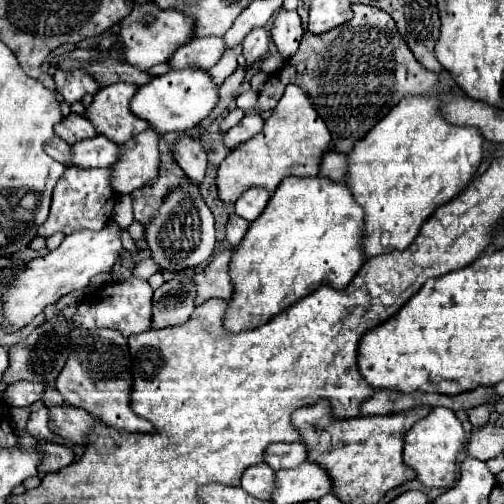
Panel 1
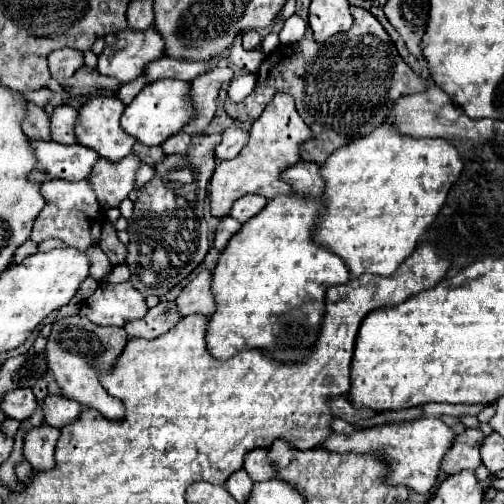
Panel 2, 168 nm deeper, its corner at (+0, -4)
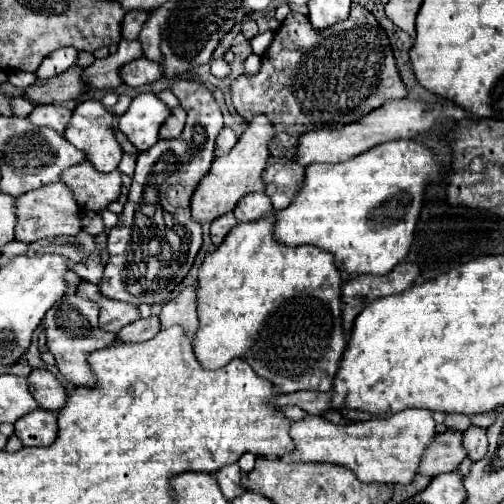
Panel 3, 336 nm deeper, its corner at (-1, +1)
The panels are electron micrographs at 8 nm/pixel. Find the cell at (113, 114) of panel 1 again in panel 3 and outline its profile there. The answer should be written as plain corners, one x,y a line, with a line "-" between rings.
90,98
86,102
80,102
74,108
74,114
72,114
68,128
64,132
66,140
72,142
78,150
84,150
86,158
96,166
96,170
102,170
102,172
110,172
110,170
118,168
118,164
122,160
122,146
116,140
112,122
114,122
114,114
110,114
100,100

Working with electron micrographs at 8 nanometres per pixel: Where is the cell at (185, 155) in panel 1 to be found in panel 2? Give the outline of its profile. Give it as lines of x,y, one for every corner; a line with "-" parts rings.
179,131
177,135
173,135
173,137
169,137
161,147
163,147
163,151
165,153
185,153
187,151
187,147
189,147
189,141
191,141
191,137
185,133
185,131

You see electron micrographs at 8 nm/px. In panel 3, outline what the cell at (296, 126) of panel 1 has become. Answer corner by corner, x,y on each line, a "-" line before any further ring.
258,114
254,116
254,120
246,126
244,134
240,136
238,144
230,150
230,154
214,158
210,172
206,174
206,178
198,184
194,196
192,196
192,218
196,222
212,222
218,216
224,216
228,212
234,210
236,202
250,194
250,192
264,192
264,180
262,180
262,172
268,164
270,158
270,142
274,140
276,130
274,124
270,122
270,118
266,114

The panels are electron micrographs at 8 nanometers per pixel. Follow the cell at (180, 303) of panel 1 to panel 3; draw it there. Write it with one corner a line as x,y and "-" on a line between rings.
150,316
150,318
140,318
130,322
128,326
124,326
118,332
118,340
120,342
144,342
148,338
154,338
160,330
160,322
158,316

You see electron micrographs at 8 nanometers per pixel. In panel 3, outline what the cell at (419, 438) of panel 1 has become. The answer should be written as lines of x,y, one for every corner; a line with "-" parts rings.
420,408
346,426
332,424
322,416
308,416
302,422
292,422
290,436
296,442
296,450
282,458
286,462
330,462
350,468
362,482
410,484
418,474
426,446
436,438
436,422
430,410

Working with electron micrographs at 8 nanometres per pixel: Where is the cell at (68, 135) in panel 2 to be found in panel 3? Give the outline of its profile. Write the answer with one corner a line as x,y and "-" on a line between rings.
44,104
44,106
36,106
32,110
32,114
28,116
28,120
34,126
48,126
48,128
56,130
58,134
64,134
70,118
72,118
72,110
66,108
64,104

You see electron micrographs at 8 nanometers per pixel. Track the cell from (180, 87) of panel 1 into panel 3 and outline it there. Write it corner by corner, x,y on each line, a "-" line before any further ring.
142,92
120,116
120,130
138,150
148,150
158,142
158,130
170,114
170,108
154,92

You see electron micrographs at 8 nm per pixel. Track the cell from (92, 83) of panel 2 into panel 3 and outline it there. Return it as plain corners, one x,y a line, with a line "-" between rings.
72,66
70,70
48,78
48,80
36,80
26,92
24,96
38,102
38,104
54,104
54,102
66,102
66,100
74,100
78,98
82,92
88,92
90,88
86,86
86,82
80,80
82,78
82,68
80,66

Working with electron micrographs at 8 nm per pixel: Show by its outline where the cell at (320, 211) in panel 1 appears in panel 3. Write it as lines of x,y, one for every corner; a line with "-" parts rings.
270,212
270,216
260,218
260,222
240,222
230,230
230,234
224,238
224,242
210,252
198,272
198,318
200,318
200,328
194,338
194,354
198,362
206,370
218,370
226,366
232,358
244,358
256,374
262,374
262,378
270,380
274,386
278,386
280,392
300,392
300,390
320,390
328,392
332,390
334,376
338,372
344,348
346,348
346,338
342,332
342,314
340,314
340,286
342,286
342,276
340,270
334,264
334,256
330,252
324,252
320,248
306,248
306,246
286,246
280,244
274,238
274,224
276,224
276,214

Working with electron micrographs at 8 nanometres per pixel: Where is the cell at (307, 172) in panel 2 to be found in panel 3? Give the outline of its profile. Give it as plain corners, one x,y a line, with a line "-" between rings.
294,160
270,164
264,170
264,182
266,182
266,194
270,196
276,210
282,210
290,206
294,196
304,184
304,172
306,168

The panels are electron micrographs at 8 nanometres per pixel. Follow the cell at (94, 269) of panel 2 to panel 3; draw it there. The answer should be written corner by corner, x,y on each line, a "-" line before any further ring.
82,230
78,236
56,236
56,238
44,238
44,240
32,242
28,246
26,254
28,256
42,256
48,252
64,254
72,262
82,262
96,252
96,242
94,242
94,236
90,236

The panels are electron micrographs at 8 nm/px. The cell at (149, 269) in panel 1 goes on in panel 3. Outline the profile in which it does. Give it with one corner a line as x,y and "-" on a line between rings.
96,254
92,260
86,262
70,262
70,268
82,278
82,280
90,280
94,284
102,282
102,274
104,274
104,264
100,260
100,254

